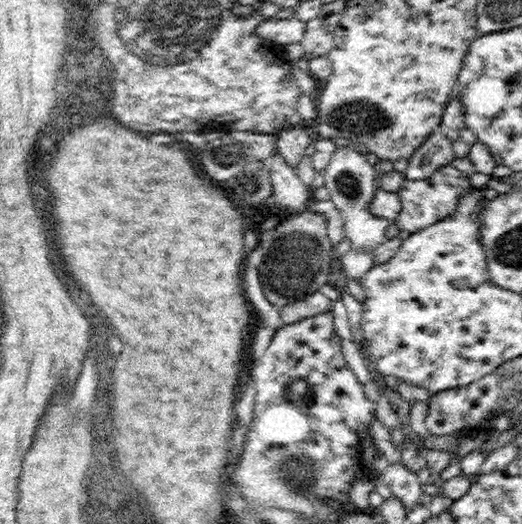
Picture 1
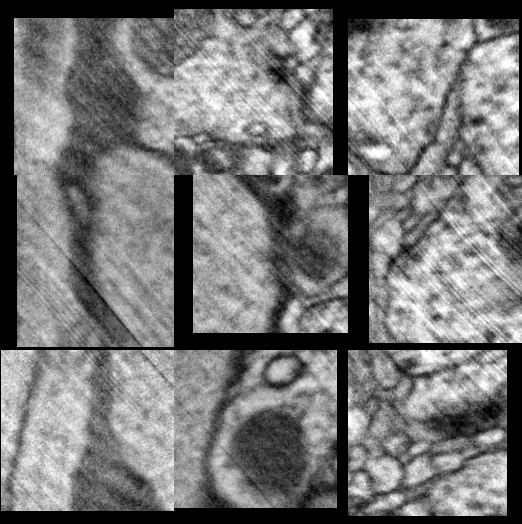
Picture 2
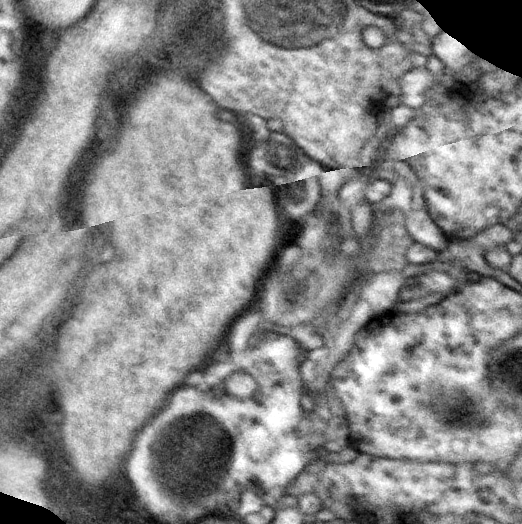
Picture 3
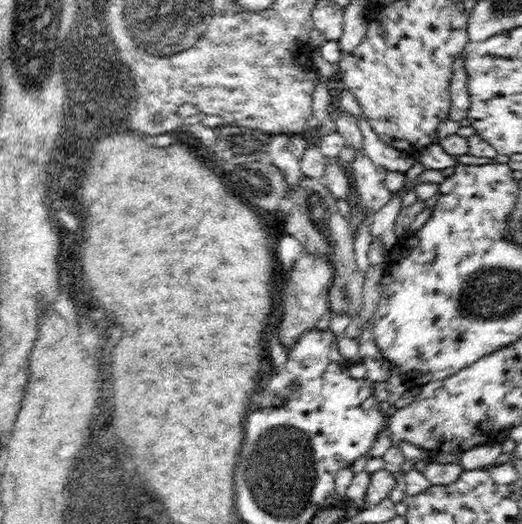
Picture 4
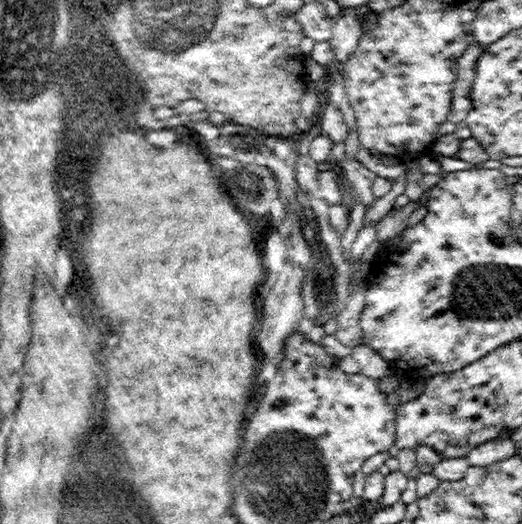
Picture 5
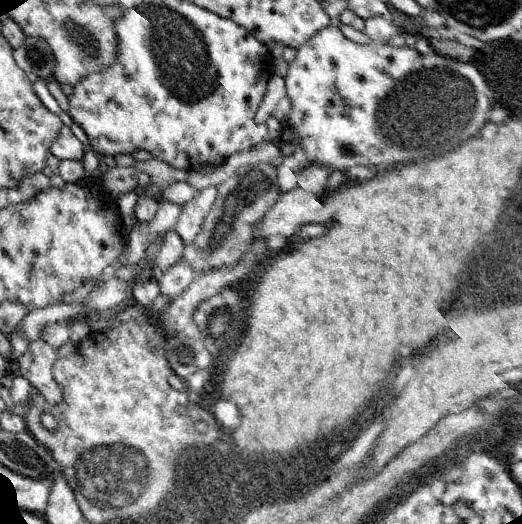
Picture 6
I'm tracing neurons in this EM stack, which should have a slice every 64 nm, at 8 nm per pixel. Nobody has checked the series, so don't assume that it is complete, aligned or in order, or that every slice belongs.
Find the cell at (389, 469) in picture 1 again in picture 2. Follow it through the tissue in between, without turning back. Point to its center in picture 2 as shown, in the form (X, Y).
(386, 472)

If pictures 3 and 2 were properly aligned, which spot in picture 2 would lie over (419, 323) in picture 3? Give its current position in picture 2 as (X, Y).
(431, 243)

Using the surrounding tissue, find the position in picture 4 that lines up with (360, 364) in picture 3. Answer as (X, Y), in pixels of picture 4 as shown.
(393, 312)

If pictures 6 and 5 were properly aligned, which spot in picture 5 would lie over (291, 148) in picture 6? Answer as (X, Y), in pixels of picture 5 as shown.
(312, 358)

